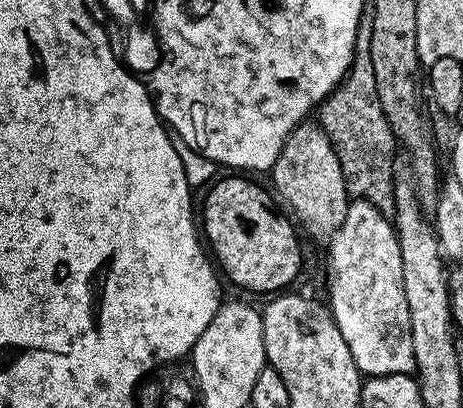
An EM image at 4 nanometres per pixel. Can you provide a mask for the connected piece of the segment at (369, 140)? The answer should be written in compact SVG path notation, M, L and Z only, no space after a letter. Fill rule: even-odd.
M369 58L355 59L341 84L322 101L316 120L324 134L328 134L336 150L336 158L340 158L347 193L351 197L367 200L384 213L393 213L396 137L380 106L380 98L376 94L376 74L372 74Z

